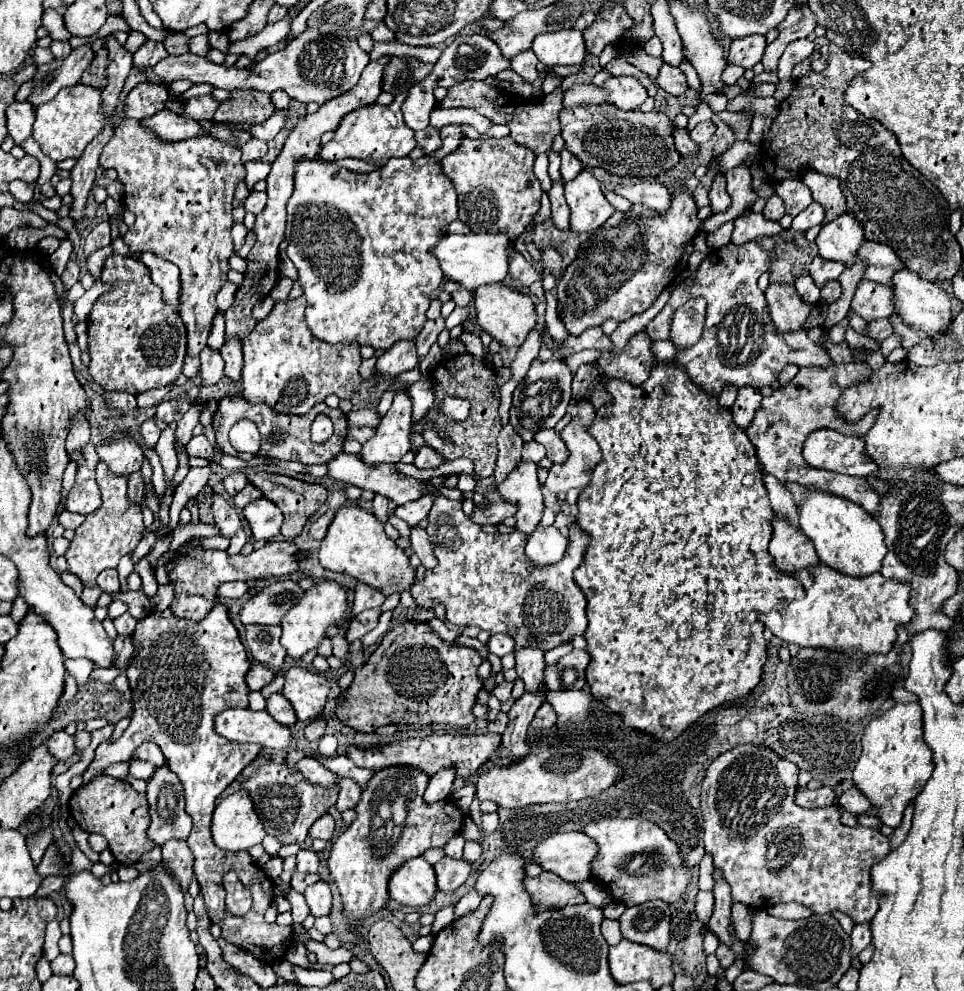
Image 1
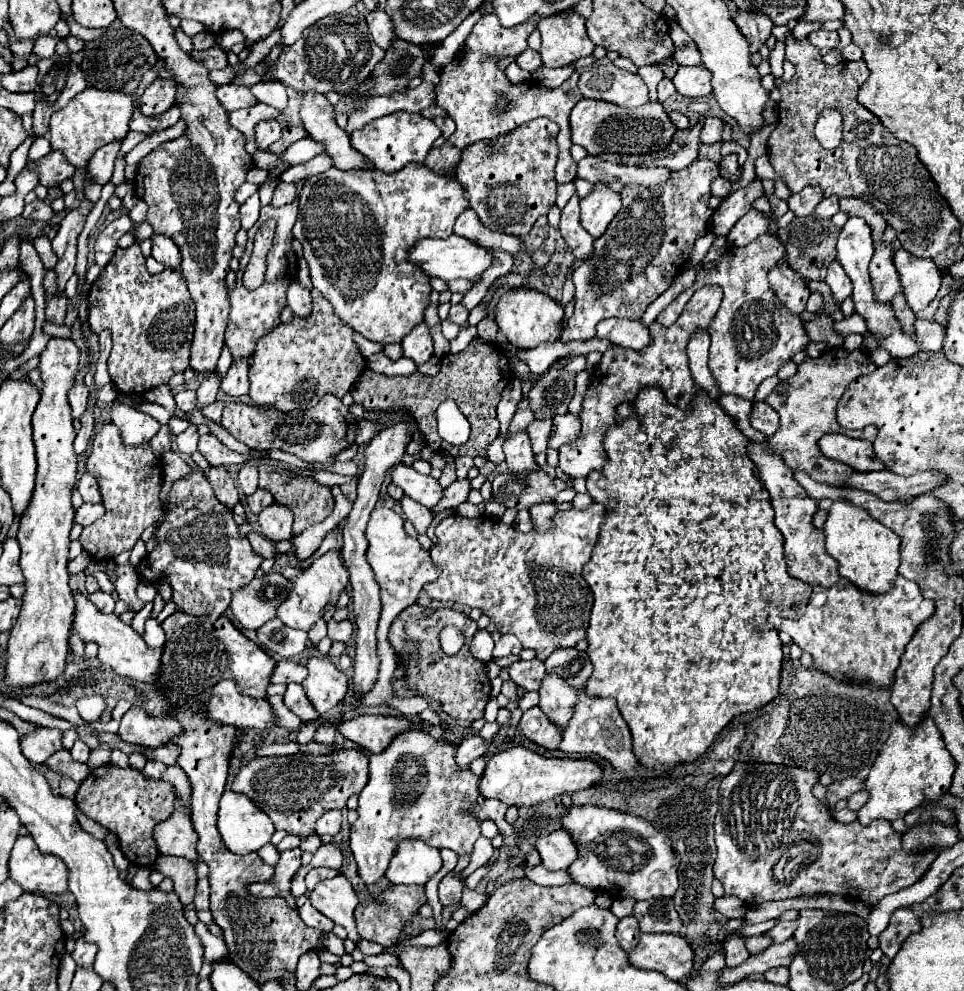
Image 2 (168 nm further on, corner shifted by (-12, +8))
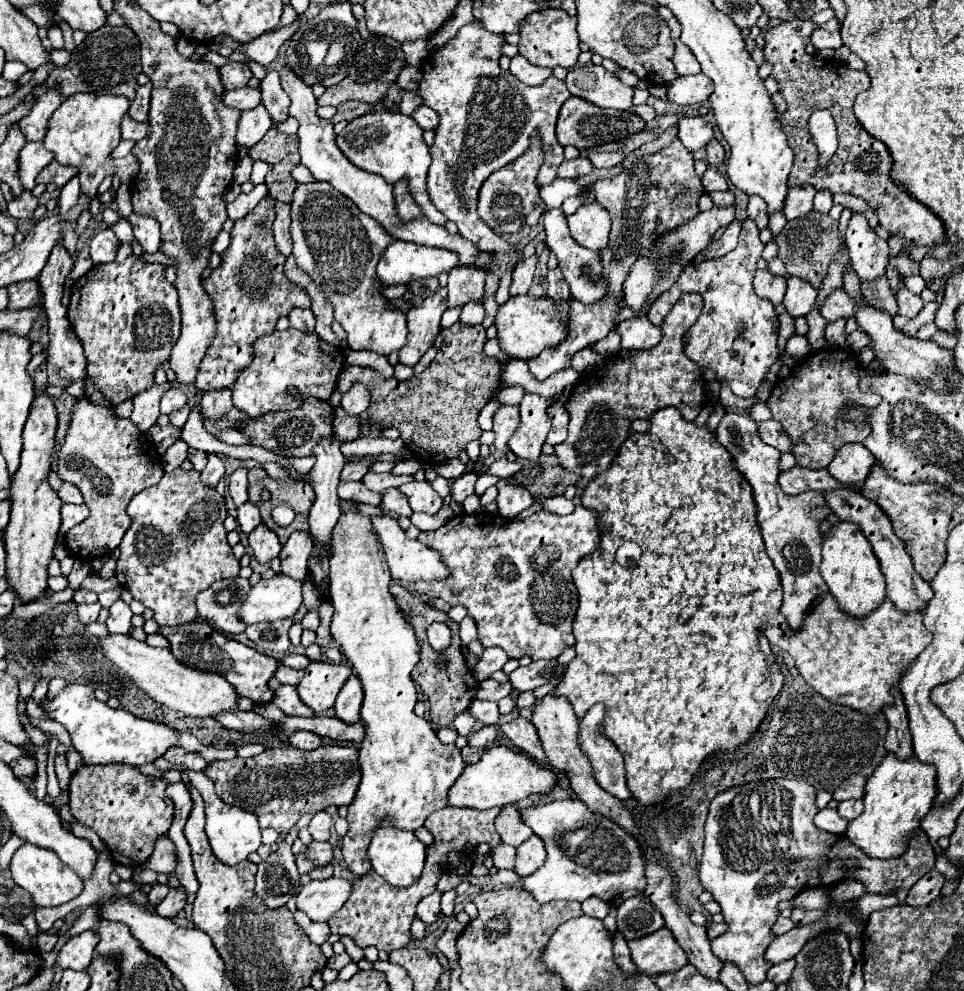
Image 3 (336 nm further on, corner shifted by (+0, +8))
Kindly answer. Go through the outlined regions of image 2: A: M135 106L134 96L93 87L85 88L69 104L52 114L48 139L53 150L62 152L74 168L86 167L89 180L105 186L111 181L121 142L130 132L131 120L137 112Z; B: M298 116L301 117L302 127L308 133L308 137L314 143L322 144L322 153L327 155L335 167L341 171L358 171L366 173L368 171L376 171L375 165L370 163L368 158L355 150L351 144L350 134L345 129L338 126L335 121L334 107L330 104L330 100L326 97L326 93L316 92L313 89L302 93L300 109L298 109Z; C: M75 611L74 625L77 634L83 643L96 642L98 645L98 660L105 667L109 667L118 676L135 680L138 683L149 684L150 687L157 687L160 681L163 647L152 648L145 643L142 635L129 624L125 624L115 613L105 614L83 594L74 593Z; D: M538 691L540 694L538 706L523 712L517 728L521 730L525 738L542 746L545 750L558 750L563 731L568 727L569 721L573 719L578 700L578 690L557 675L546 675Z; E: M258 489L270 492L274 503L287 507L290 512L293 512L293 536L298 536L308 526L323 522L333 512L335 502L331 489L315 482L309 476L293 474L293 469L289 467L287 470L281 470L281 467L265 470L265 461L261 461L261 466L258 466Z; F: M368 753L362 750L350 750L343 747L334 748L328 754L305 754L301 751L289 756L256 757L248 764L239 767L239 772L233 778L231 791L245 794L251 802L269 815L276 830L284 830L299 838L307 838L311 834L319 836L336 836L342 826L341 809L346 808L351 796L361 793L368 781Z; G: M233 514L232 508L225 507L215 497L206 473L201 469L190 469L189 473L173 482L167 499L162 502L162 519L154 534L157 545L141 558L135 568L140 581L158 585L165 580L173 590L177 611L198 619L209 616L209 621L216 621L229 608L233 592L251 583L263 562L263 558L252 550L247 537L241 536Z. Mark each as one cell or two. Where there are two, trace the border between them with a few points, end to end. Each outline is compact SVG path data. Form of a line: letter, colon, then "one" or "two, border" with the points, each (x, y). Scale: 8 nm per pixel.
A: two, border (120, 142), (106, 143), (91, 157), (86, 167)
B: one
C: one
D: two, border (538, 705), (546, 717), (562, 732)
E: one
F: two, border (340, 809), (328, 809), (315, 822), (314, 830), (316, 832)
G: one

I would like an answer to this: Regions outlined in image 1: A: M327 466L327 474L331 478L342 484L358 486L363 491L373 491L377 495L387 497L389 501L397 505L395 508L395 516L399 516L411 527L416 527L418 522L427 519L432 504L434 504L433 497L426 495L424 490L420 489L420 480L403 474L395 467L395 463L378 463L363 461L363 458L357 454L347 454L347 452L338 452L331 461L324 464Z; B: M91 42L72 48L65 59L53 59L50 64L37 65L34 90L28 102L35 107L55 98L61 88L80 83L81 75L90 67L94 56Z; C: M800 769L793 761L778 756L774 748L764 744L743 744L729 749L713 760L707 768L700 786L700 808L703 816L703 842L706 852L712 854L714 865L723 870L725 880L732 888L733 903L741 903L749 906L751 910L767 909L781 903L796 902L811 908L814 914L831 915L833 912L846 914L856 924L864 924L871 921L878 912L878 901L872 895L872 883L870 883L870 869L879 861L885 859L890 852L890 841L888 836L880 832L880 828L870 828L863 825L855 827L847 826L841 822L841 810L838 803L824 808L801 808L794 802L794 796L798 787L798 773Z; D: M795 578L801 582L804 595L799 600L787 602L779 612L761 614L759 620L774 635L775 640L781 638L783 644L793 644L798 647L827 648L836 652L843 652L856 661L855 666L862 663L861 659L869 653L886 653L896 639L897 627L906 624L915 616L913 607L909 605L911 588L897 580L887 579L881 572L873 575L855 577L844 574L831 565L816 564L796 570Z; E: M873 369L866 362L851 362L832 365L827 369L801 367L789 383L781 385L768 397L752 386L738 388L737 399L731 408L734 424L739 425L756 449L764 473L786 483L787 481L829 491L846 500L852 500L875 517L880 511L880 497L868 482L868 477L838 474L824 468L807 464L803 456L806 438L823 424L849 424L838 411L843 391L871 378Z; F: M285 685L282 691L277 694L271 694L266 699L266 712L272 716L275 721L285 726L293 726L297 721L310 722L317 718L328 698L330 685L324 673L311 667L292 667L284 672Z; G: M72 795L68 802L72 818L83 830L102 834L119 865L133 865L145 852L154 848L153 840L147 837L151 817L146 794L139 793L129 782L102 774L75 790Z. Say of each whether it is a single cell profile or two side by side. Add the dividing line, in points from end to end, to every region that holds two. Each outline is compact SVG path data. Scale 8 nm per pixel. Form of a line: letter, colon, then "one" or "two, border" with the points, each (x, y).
A: two, border (424, 493), (412, 501), (397, 506)
B: one
C: one
D: one
E: two, border (763, 396), (760, 404), (754, 411), (752, 420), (744, 431)
F: two, border (282, 692), (282, 695), (292, 707), (297, 720)
G: one

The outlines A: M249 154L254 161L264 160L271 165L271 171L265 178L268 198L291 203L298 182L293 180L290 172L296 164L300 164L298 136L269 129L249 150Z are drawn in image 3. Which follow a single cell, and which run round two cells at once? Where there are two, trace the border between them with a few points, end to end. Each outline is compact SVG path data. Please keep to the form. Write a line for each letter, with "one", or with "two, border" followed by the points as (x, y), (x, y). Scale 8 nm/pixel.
A: one

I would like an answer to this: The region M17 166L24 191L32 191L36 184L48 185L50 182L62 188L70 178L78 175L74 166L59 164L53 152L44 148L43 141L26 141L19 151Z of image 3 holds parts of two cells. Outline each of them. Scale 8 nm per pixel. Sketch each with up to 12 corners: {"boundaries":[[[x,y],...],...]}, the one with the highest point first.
{"boundaries":[[[26,141],[18,156],[24,191],[55,159],[43,141]],[[53,161],[37,175],[35,183],[58,188],[78,175],[74,166]]]}

